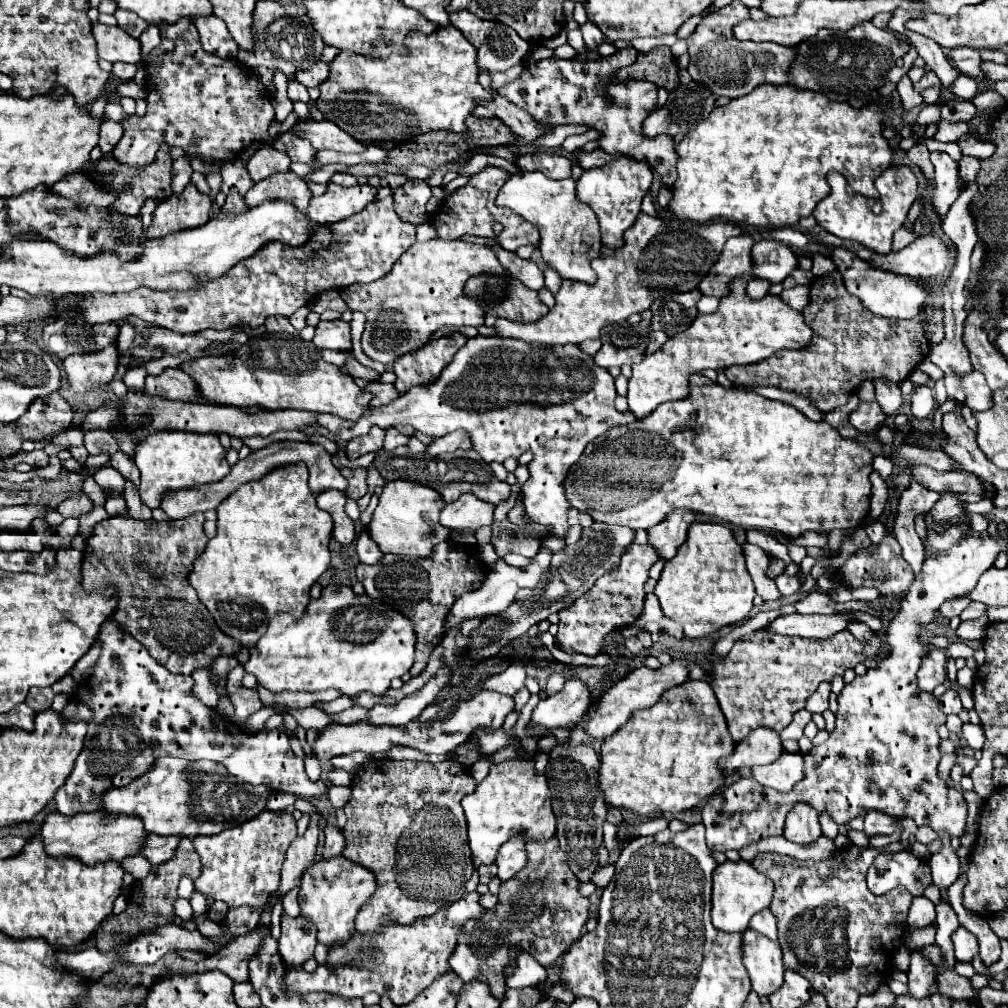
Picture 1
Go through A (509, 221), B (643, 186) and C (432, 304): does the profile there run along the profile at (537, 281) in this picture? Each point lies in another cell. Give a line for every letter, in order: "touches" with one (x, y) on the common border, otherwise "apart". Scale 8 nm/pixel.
A: touches (506, 249)
B: apart
C: touches (501, 262)

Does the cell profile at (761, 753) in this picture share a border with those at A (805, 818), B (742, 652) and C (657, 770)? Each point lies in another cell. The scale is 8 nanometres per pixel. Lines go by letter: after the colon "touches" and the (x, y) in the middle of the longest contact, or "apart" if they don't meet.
A: apart
B: touches (757, 728)
C: touches (722, 767)

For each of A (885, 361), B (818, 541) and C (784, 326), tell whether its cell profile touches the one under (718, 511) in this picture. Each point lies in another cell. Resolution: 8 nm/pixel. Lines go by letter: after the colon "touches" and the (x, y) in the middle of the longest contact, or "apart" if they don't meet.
A: touches (744, 388)
B: touches (806, 533)
C: touches (674, 400)

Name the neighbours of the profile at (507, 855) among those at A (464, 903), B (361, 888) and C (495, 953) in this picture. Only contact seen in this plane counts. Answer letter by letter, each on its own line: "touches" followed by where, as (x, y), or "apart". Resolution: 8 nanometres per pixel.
A: apart
B: apart
C: touches (522, 867)

